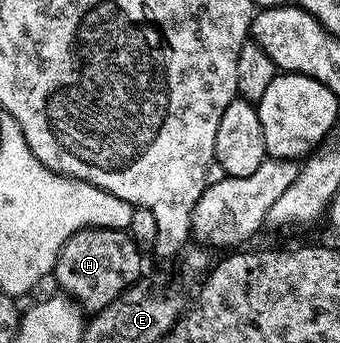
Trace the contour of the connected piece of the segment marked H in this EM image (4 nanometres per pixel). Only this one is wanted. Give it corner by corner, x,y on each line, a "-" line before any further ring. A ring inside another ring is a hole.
95,227
94,229
81,229
63,247
57,256
57,266
52,271
52,280
57,280
57,285
62,294
72,297
86,314
92,315
110,305
125,289
129,289
142,280
141,257
143,250
133,242
133,238
123,229
108,229

